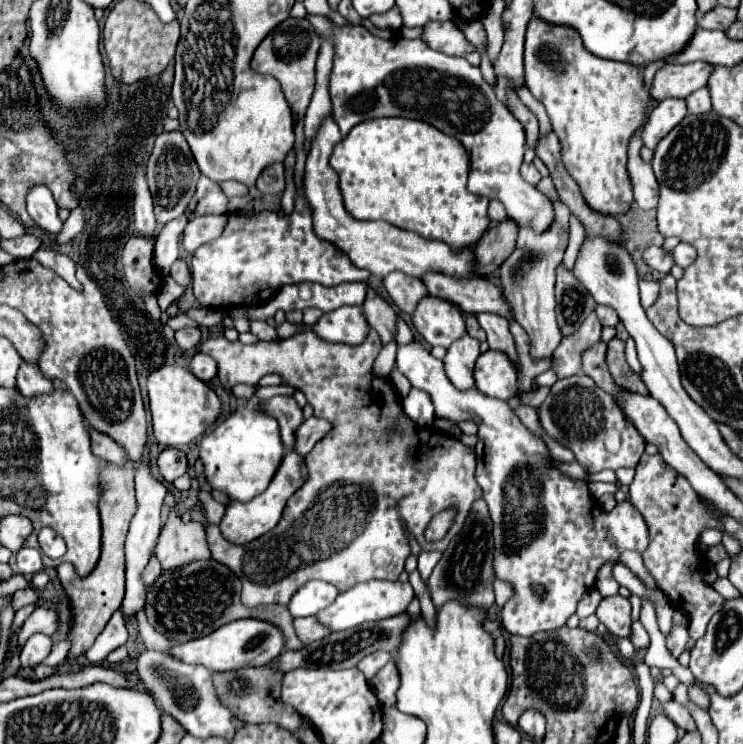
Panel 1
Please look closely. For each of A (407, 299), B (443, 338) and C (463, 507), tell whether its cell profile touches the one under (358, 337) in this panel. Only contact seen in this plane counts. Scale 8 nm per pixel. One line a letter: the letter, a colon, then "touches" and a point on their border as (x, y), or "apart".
A: apart
B: apart
C: touches (341, 342)

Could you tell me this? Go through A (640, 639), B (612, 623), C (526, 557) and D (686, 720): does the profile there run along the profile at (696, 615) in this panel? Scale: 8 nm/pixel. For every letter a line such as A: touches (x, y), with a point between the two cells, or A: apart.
A: apart
B: apart
C: touches (644, 520)
D: apart

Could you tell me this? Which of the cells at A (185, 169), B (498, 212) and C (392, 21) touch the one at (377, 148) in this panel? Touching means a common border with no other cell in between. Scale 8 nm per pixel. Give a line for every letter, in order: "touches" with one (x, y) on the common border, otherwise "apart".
A: apart
B: touches (487, 213)
C: apart

